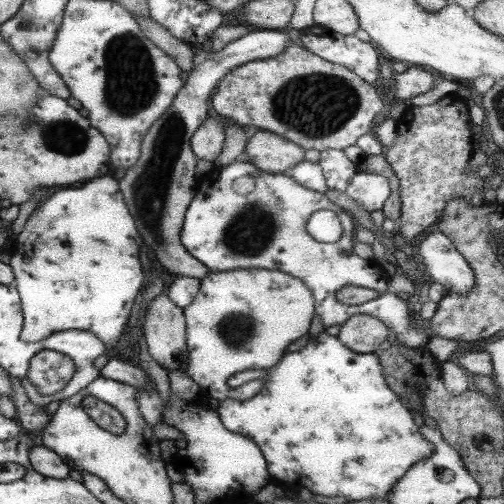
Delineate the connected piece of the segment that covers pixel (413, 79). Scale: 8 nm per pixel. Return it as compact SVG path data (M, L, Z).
M408 66L406 71L393 73L395 88L392 92L402 102L407 100L407 98L413 98L417 94L423 94L423 92L431 90L436 77L437 75L431 70L415 66L409 68Z

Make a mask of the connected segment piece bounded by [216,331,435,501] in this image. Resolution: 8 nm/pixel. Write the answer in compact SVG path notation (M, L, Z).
M324 331L315 336L309 334L307 344L297 352L291 352L284 354L283 358L273 367L267 369L267 371L257 370L245 370L243 372L237 372L229 378L225 384L226 388L232 389L242 386L244 383L249 383L249 380L253 382L253 378L261 378L262 389L255 393L255 396L247 400L231 400L226 398L219 401L216 413L218 414L221 424L229 432L237 432L241 436L246 436L251 440L259 451L263 455L266 462L266 469L270 476L270 481L274 484L277 482L283 482L280 485L282 488L295 488L293 492L297 492L300 488L308 488L311 493L321 494L321 496L344 496L352 500L363 500L364 498L383 498L385 499L389 492L391 485L395 484L396 480L399 480L403 473L418 460L425 460L428 456L431 456L435 448L423 440L423 435L420 433L420 429L415 425L413 417L409 413L404 403L385 383L383 379L383 369L379 366L377 357L374 353L369 354L357 354L350 349L343 347L343 344L339 342L336 337L328 336Z

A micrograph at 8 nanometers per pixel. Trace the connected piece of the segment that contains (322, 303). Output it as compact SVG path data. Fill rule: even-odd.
M241 158L227 166L211 168L194 186L195 194L187 205L180 232L180 243L195 260L206 267L208 272L225 272L235 268L265 268L284 272L301 280L314 296L314 310L324 328L343 325L355 314L367 314L383 323L385 328L393 332L400 344L411 349L425 347L430 337L413 330L411 316L407 312L406 302L395 294L386 291L387 279L390 277L372 260L361 259L351 252L351 240L355 224L352 216L333 204L324 194L313 192L309 188L299 186L287 173L269 173L259 170L255 165ZM316 210L332 210L340 220L342 235L337 242L322 243L313 240L306 231L309 215ZM343 286L359 286L375 290L379 295L361 305L343 305L335 299L335 292Z

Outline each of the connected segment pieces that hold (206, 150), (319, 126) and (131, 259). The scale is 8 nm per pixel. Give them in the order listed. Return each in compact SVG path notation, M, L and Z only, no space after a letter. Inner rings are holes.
M207 116L191 135L190 147L199 160L212 162L218 157L226 139L226 126L219 123L215 117Z
M290 39L286 49L273 58L254 60L232 68L217 83L209 104L217 115L231 118L238 127L255 126L259 131L279 135L301 148L319 152L327 148L342 151L346 146L353 145L359 136L369 132L371 120L383 108L377 92L369 83L348 68L309 52L296 39Z
M112 175L95 177L79 186L66 187L49 195L48 199L37 205L35 211L29 215L23 230L16 238L15 246L11 246L8 251L10 254L9 265L14 273L13 285L21 297L22 321L24 322L21 334L22 340L27 342L43 341L43 339L47 339L55 332L81 330L89 331L95 338L101 340L103 346L105 346L105 353L113 348L119 341L121 333L127 328L133 298L135 298L135 294L137 294L137 291L141 288L141 282L143 282L141 262L139 262L139 246L141 244L142 240L136 231L134 220L128 213L128 208L122 199L118 180Z

